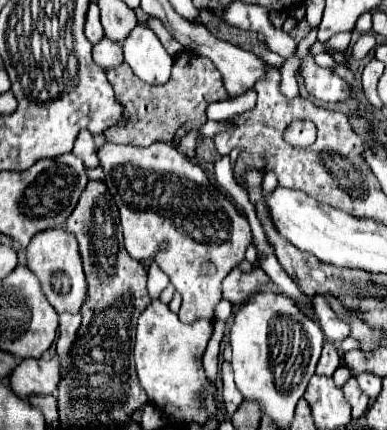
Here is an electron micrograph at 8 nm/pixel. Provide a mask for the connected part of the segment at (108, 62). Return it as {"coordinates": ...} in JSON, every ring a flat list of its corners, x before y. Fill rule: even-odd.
{"coordinates":[[108,38,100,40,100,42,94,46,92,54,94,54,94,62,96,62,100,68,104,68,104,70,110,70,110,68,120,66,120,64,124,62,124,58,122,58,122,46,116,44,116,42,110,42]]}

